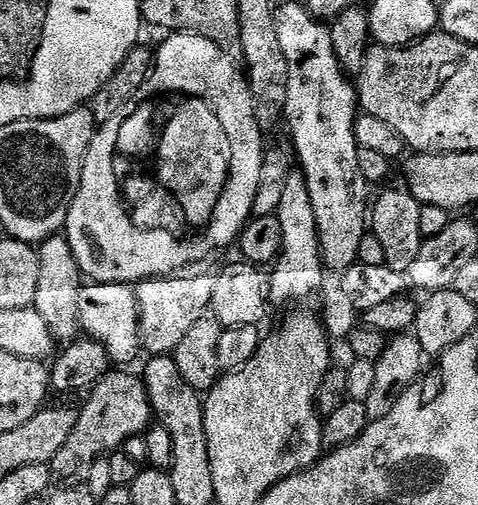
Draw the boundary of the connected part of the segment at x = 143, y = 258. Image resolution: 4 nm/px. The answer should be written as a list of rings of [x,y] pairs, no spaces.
[[[177,32],[165,35],[163,38],[165,40],[161,42],[160,49],[155,49],[152,71],[149,72],[148,79],[144,81],[143,95],[152,96],[155,92],[181,92],[181,97],[196,97],[207,101],[213,111],[216,112],[217,118],[221,120],[222,130],[230,144],[228,180],[225,182],[224,189],[219,193],[220,197],[217,200],[217,206],[213,211],[211,220],[199,233],[201,236],[196,236],[193,240],[182,240],[183,238],[177,238],[158,230],[139,229],[132,221],[129,209],[122,203],[118,177],[112,170],[116,133],[108,130],[108,133],[101,140],[99,137],[98,144],[101,144],[104,148],[98,149],[99,147],[97,147],[95,151],[90,150],[84,155],[80,166],[80,178],[75,185],[74,195],[71,197],[66,209],[62,229],[70,250],[78,262],[81,273],[89,281],[98,284],[126,284],[132,286],[141,280],[151,280],[179,273],[181,270],[187,269],[184,268],[187,264],[202,259],[207,252],[212,252],[215,248],[228,248],[231,244],[233,247],[240,239],[240,231],[253,217],[254,198],[258,194],[258,186],[262,178],[262,166],[264,165],[266,151],[264,138],[266,136],[261,131],[258,119],[255,117],[255,102],[252,100],[251,90],[248,89],[247,79],[242,78],[240,68],[239,72],[228,61],[231,59],[225,52],[218,50],[218,46],[214,46],[214,42],[210,42],[204,36],[193,36],[191,32]]]

